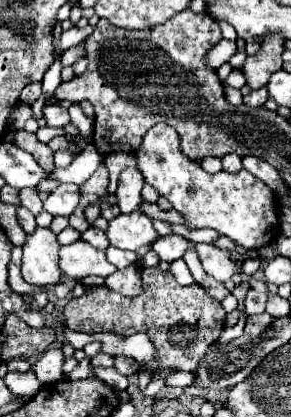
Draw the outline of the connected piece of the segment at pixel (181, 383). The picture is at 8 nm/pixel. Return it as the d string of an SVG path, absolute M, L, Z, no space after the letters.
M179 371L179 373L175 373L175 375L171 375L171 377L167 379L167 385L173 385L173 387L181 387L181 389L185 389L185 387L189 387L193 381L195 381L195 373Z

